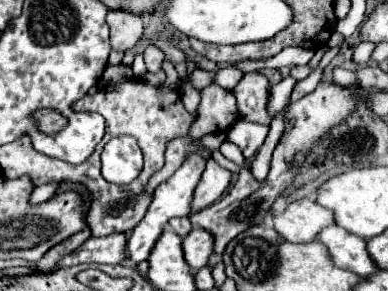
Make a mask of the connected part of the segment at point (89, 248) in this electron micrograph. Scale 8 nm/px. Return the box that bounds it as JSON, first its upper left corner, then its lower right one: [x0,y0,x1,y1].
[48,233,126,273]

